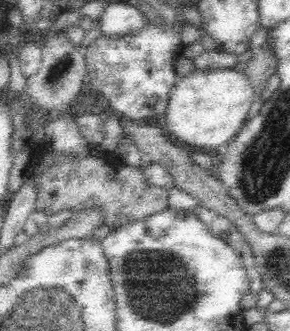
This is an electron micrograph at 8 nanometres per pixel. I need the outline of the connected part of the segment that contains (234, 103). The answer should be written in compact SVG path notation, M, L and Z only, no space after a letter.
M234 68L196 70L179 79L175 86L169 92L169 104L162 127L173 138L189 146L204 148L205 151L215 149L221 152L237 136L256 98L249 77L244 71Z

